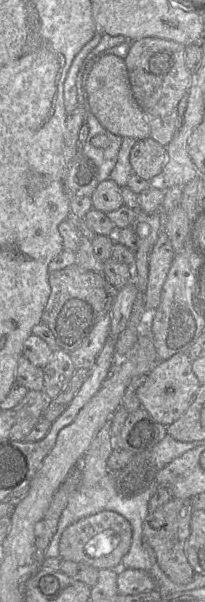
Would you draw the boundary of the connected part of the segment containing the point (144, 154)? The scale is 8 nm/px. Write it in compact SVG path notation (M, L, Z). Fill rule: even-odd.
M152 138L138 140L129 155L133 173L149 182L160 178L166 159L166 147Z

